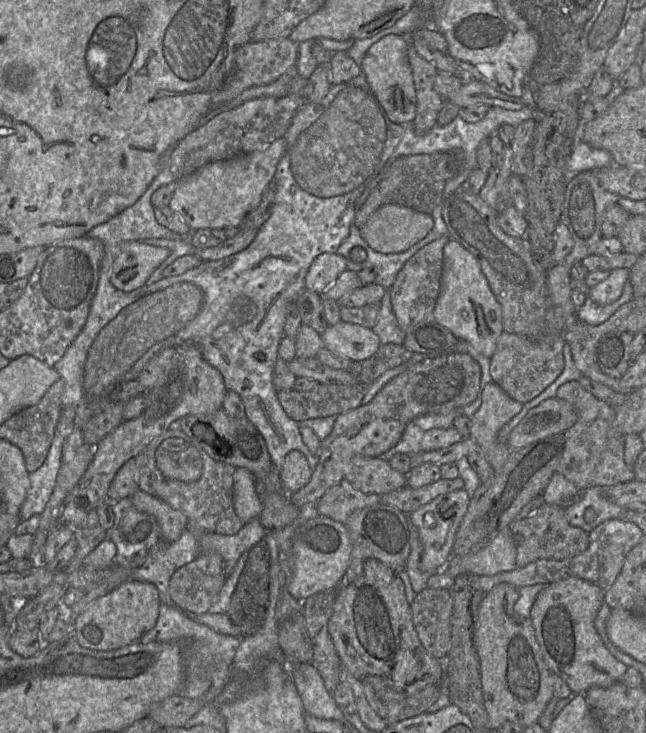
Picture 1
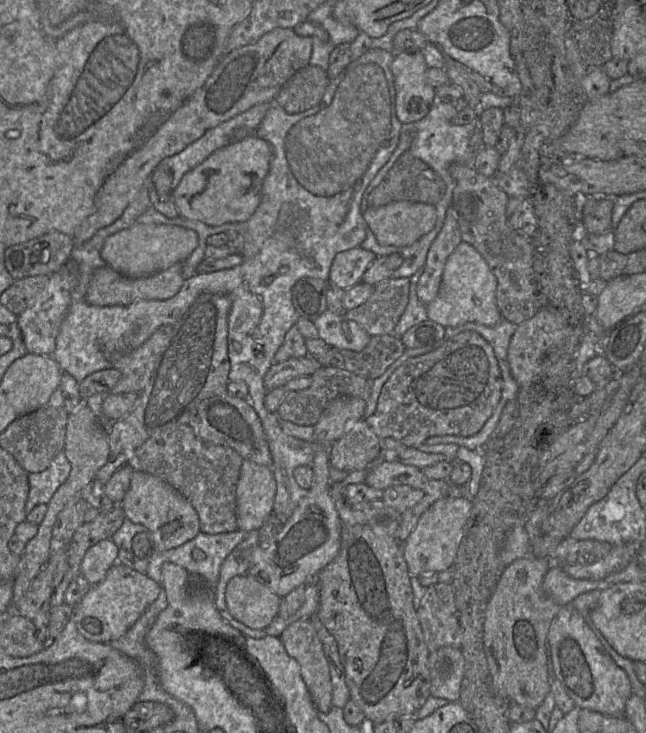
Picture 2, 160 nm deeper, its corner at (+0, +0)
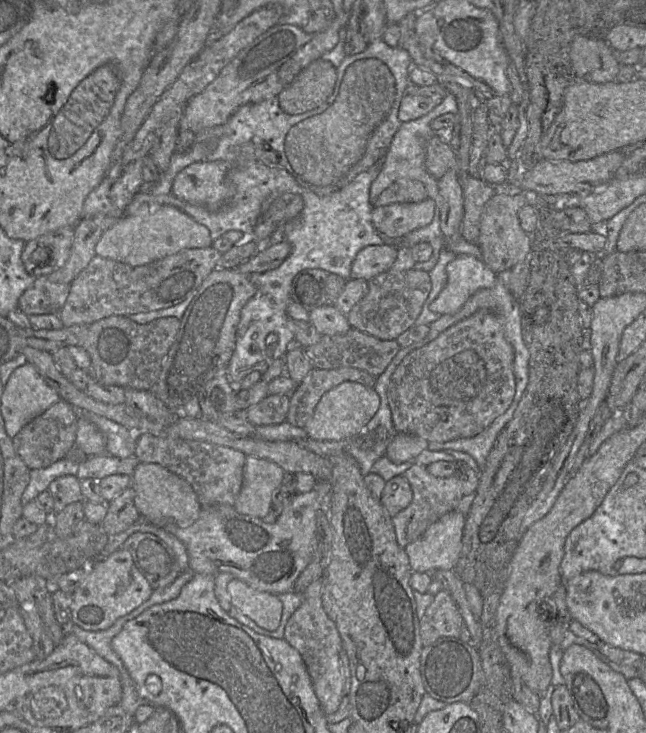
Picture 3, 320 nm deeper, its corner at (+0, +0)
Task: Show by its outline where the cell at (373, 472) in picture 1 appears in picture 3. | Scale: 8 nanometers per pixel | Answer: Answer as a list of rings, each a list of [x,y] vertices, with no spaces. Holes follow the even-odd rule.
[[[414,461],[402,476],[409,482],[413,498],[408,507],[392,518],[392,523],[398,544],[405,548],[409,543],[421,537],[433,523],[445,514],[456,510],[464,495],[456,474],[447,478],[438,478],[431,475],[426,470],[426,466],[421,466]]]

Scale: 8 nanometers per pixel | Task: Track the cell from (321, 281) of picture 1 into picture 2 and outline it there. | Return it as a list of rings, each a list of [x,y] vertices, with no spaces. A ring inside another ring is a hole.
[[[361,247],[338,253],[331,265],[328,283],[343,290],[361,283],[362,277],[376,255]]]

